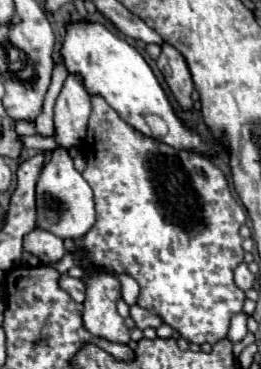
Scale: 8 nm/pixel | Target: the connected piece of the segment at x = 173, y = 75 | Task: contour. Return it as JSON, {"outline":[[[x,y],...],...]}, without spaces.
{"outline":[[[161,46],[161,56],[157,58],[157,66],[165,76],[165,82],[169,84],[175,100],[183,110],[191,108],[191,92],[193,92],[193,80],[187,68],[185,58],[171,46]]]}

